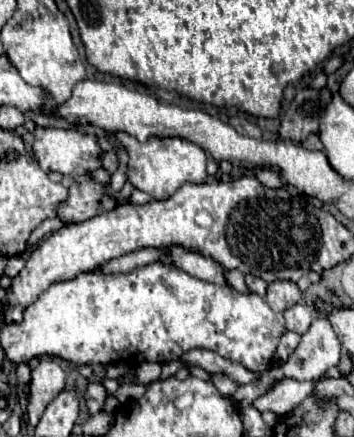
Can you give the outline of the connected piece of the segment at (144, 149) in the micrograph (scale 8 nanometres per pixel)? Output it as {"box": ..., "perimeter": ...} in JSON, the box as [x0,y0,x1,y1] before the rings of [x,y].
{"box":[118,134,208,200],"perimeter":[[[118,134],[118,140],[128,150],[128,180],[134,188],[150,194],[154,200],[170,198],[184,182],[204,184],[208,180],[206,154],[200,146],[184,138],[150,138],[148,142],[138,142],[130,134]]]}

